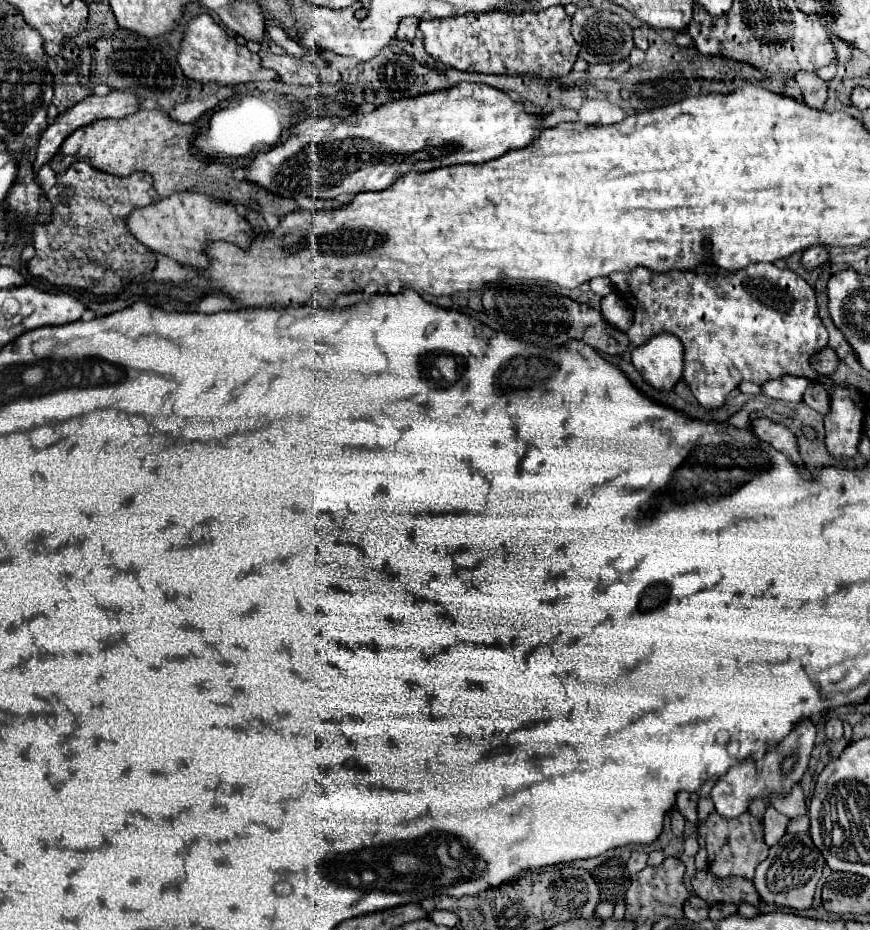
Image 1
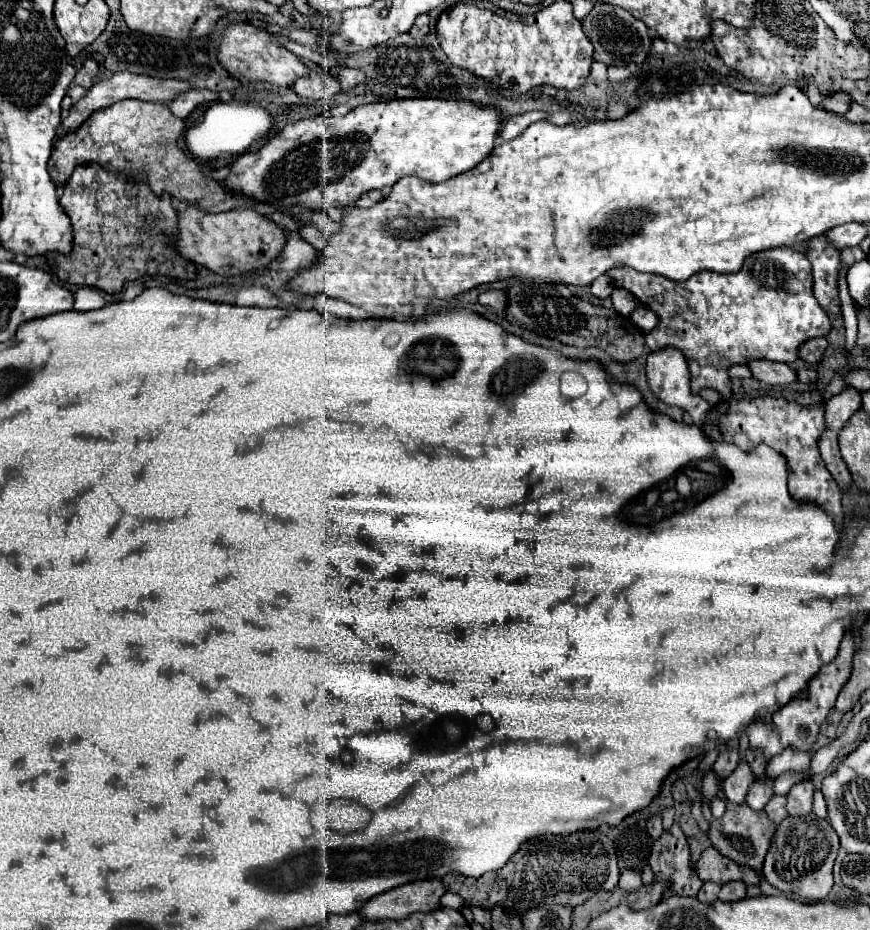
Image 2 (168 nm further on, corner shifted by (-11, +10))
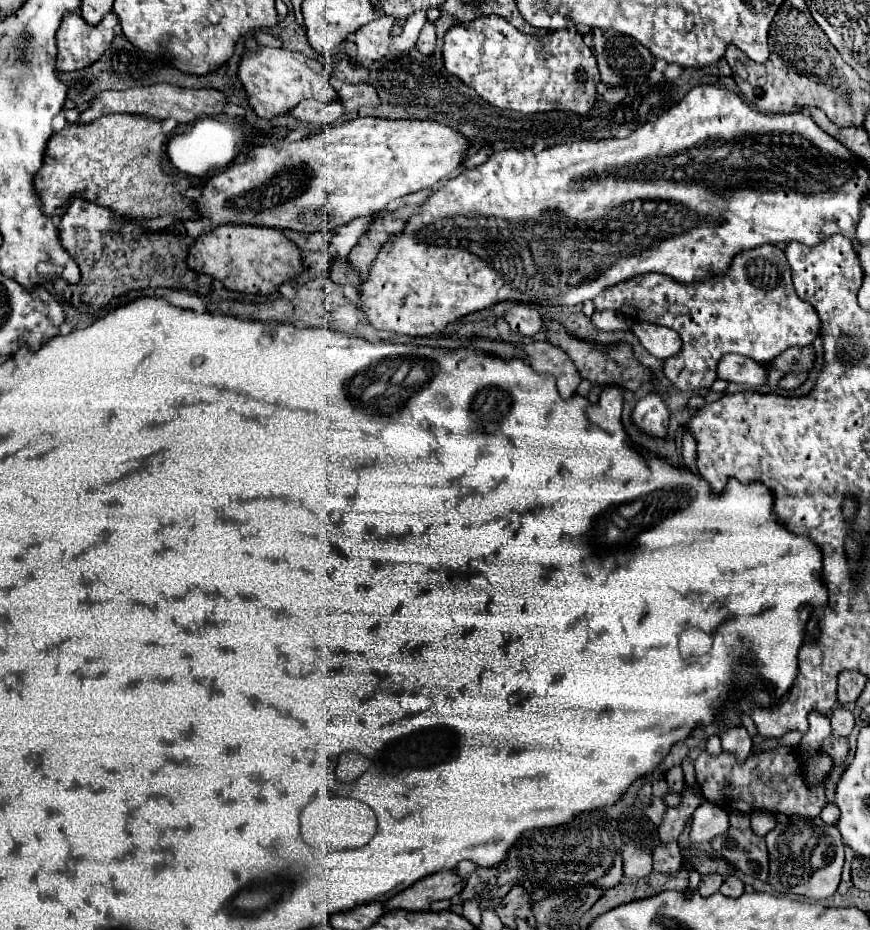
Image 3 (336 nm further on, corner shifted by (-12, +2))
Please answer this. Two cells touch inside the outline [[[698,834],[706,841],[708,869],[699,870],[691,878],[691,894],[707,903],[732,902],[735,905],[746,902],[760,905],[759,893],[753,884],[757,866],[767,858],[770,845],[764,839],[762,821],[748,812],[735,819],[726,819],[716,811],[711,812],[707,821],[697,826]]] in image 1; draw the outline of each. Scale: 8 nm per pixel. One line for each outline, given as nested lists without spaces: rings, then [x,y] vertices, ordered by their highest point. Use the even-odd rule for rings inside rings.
[[[716,811],[711,812],[707,821],[697,826],[698,834],[706,841],[708,869],[718,878],[742,876],[752,881],[757,866],[767,858],[770,845],[764,839],[762,821],[748,812],[735,819],[726,819]]]
[[[705,869],[697,871],[692,877],[691,894],[706,900],[709,905],[718,902],[738,905],[746,902],[757,907],[761,903],[753,881],[742,876],[718,878],[709,869]]]

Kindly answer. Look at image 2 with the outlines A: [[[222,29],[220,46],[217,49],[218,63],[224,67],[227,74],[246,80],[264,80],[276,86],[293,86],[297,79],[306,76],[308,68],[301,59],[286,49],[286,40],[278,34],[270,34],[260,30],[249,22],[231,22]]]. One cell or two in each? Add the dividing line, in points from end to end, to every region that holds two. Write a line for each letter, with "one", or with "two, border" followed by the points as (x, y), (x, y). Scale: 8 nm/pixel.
A: one

